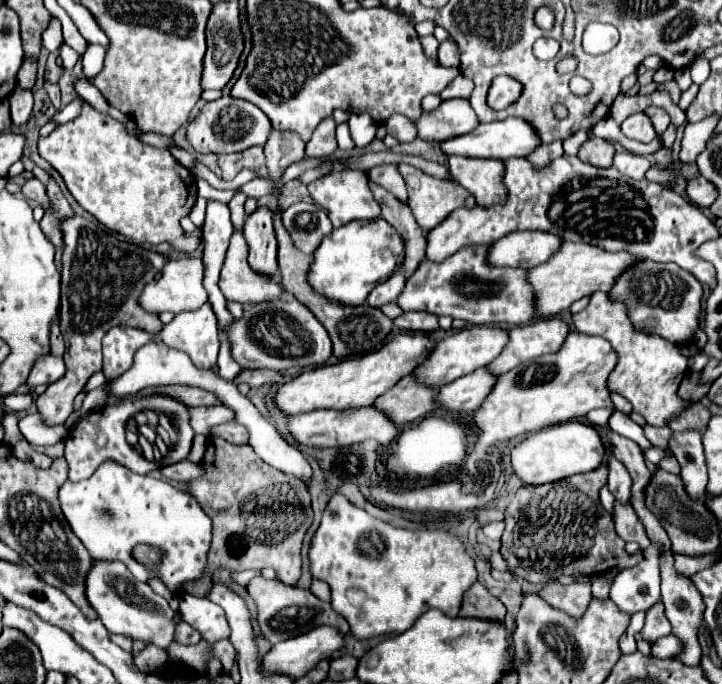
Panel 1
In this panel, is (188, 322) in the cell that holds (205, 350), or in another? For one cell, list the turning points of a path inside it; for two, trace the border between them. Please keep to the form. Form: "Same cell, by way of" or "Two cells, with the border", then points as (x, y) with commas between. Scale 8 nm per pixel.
Same cell, by way of (192, 337)

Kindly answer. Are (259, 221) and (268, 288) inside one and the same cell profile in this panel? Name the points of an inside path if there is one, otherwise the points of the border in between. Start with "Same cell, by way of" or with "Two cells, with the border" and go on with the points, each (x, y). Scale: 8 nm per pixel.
Two cells, with the border (242, 228), (244, 240), (247, 242), (248, 245), (248, 264), (250, 265), (250, 268), (253, 271), (260, 273), (261, 275), (277, 277)

